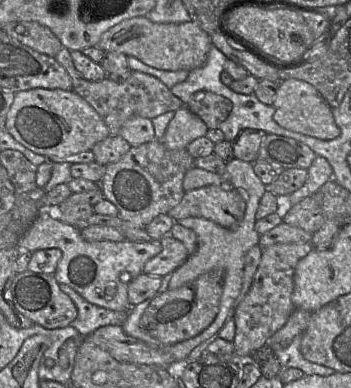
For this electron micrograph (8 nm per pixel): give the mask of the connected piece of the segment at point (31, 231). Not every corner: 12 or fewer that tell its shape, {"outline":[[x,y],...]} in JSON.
{"outline":[[42,210],[19,240],[60,249],[53,274],[94,305],[129,311],[159,241],[86,241]]}

